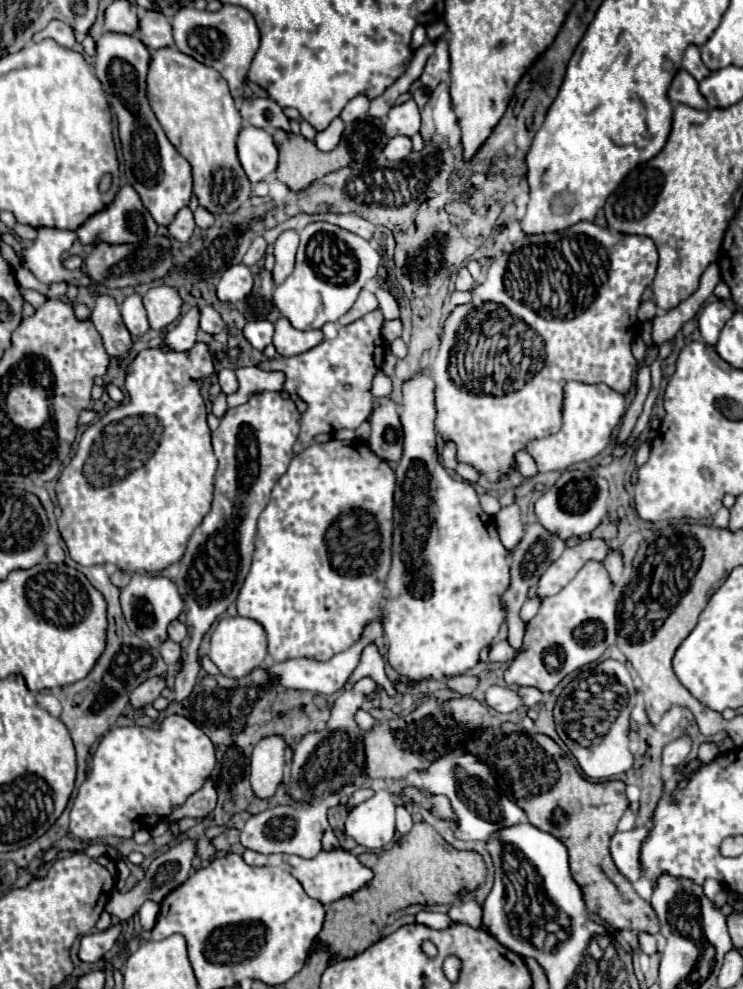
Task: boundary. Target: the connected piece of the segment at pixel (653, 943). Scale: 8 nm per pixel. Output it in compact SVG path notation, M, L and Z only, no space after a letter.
M639 934L639 946L641 946L641 950L645 952L645 954L655 954L657 952L657 940L651 936L651 934Z

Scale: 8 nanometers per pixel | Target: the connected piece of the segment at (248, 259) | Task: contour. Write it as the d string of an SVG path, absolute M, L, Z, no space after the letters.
M253 240L249 252L243 256L243 262L245 262L247 266L253 266L253 264L261 262L263 256L265 256L265 250L267 250L267 242L265 242L265 240Z

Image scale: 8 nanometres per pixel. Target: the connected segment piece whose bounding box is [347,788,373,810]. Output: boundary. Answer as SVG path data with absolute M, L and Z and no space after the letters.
M359 788L359 790L355 790L351 796L349 796L349 800L347 800L347 810L353 810L355 806L359 806L361 802L365 802L367 798L371 798L373 796L373 790L371 788Z

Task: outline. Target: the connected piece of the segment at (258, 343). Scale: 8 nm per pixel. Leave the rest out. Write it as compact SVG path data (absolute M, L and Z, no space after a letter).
M269 320L247 322L245 328L243 328L243 336L253 348L263 352L263 348L269 346L271 340L273 340L273 324Z

